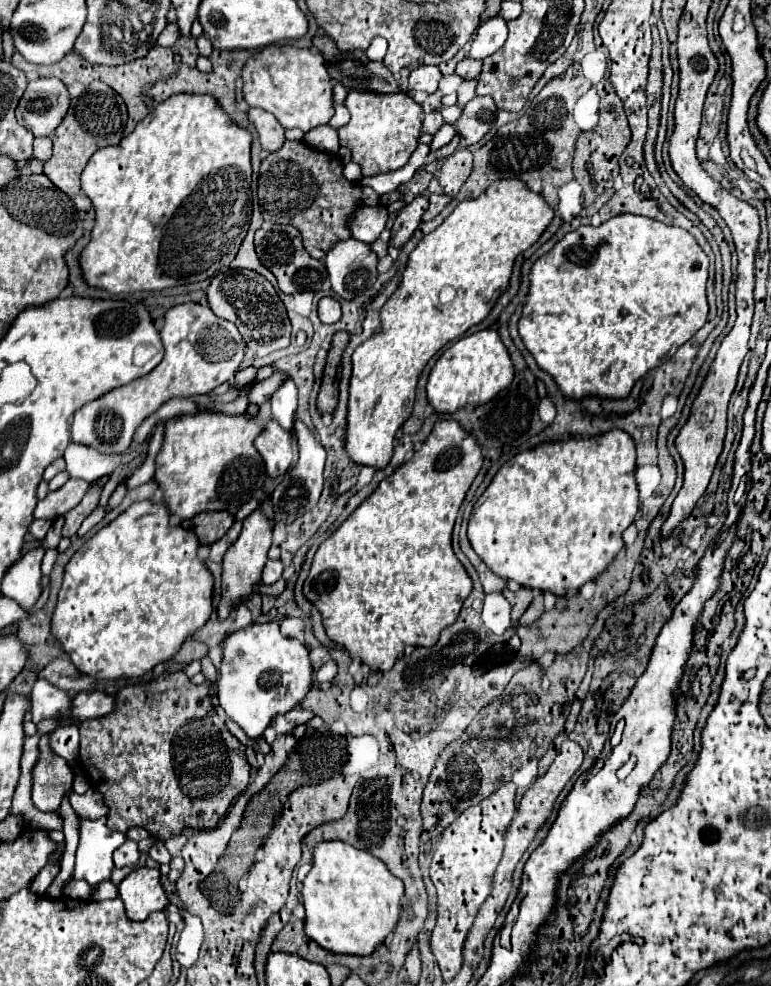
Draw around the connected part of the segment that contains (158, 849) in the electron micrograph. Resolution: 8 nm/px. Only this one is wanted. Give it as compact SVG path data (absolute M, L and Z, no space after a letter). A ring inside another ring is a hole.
M156 841L156 843L152 845L150 857L152 857L154 861L158 861L160 865L170 865L170 859L172 859L172 855L168 853L168 849L166 849L164 843L160 843L160 841Z

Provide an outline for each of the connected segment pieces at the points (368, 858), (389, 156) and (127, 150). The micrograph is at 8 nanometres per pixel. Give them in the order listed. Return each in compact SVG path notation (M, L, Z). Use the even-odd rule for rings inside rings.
M326 841L314 849L314 865L308 877L302 881L304 895L304 931L322 949L342 953L342 955L372 955L378 943L384 943L386 935L394 931L402 907L404 883L388 871L388 867L374 855L354 849L342 841Z
M350 91L344 105L352 117L350 123L338 131L340 145L352 151L352 161L360 165L364 177L400 169L408 163L410 155L418 147L422 129L422 107L410 95L374 95Z
M174 95L116 147L98 149L82 171L82 191L96 209L92 239L80 255L86 283L110 293L160 291L204 281L230 265L252 217L250 145L252 135L230 121L212 95ZM190 195L192 203L186 203Z

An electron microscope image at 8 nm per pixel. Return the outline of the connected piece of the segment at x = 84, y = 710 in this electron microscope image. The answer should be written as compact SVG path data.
M80 691L74 695L72 703L74 703L72 717L76 717L78 721L84 721L84 719L102 717L114 711L116 695L108 695L104 691Z

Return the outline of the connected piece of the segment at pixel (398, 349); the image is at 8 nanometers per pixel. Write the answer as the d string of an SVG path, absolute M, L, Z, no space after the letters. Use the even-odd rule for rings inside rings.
M498 179L498 183L492 183L480 197L472 201L462 201L438 229L428 233L418 243L418 247L410 253L400 287L380 311L382 333L376 333L372 339L362 343L352 355L354 367L350 379L346 451L354 463L372 465L376 469L384 469L390 463L396 431L412 415L414 389L428 359L432 359L450 341L462 337L470 327L486 319L498 297L510 285L514 259L540 239L552 219L554 209L542 199L540 193L530 191L524 181ZM446 285L452 285L456 289L456 297L454 301L440 305L438 293Z

